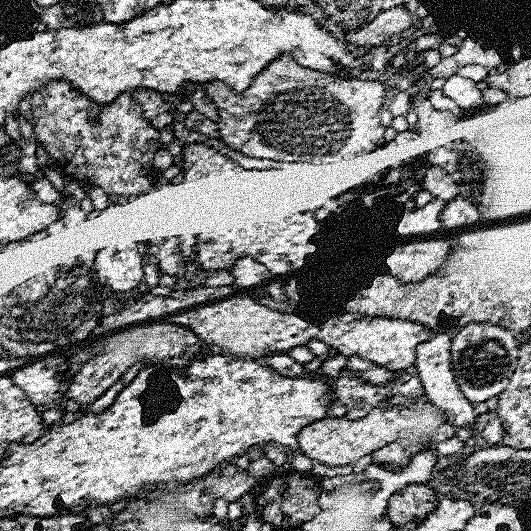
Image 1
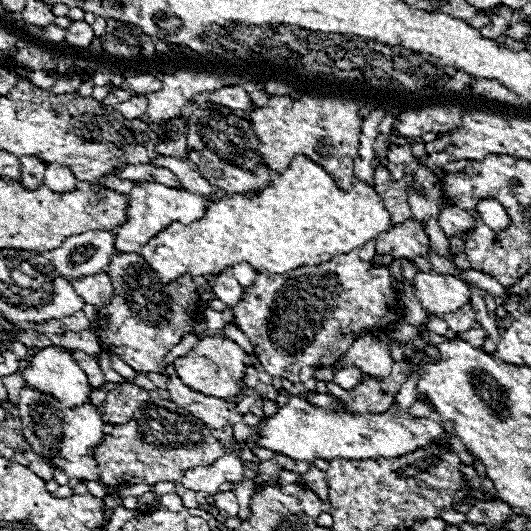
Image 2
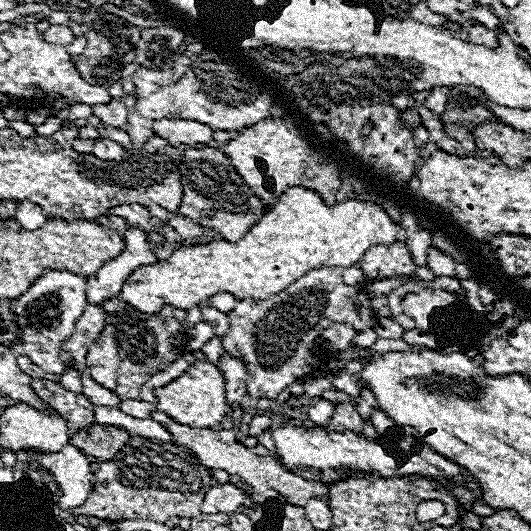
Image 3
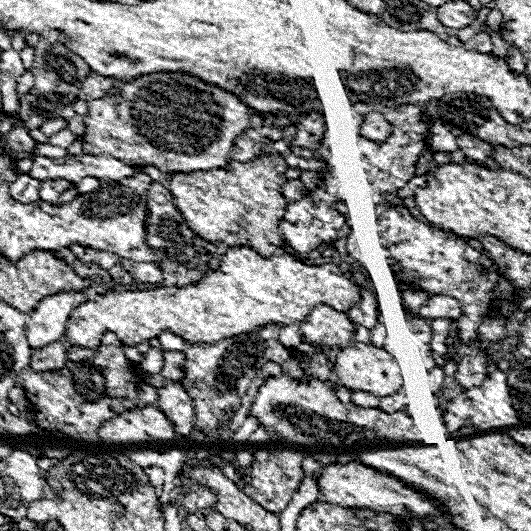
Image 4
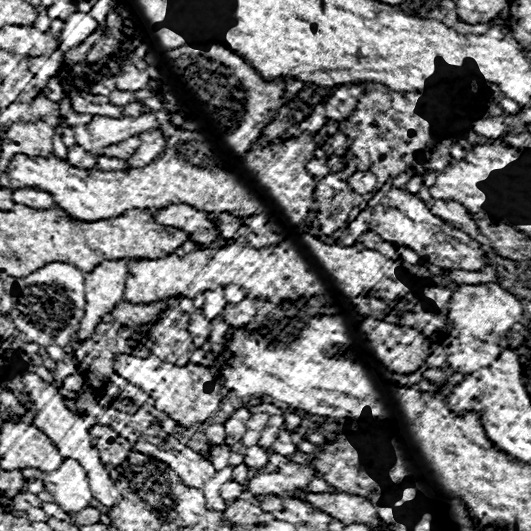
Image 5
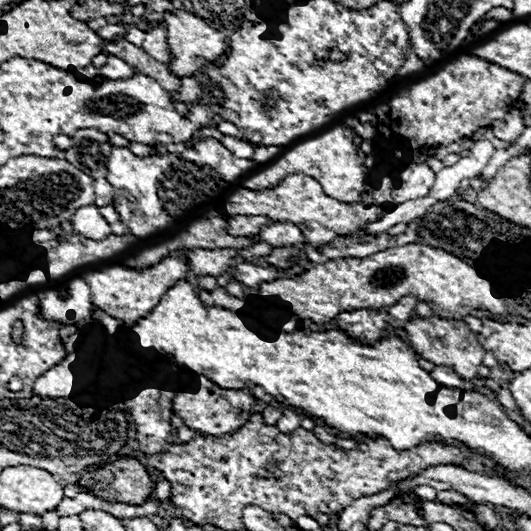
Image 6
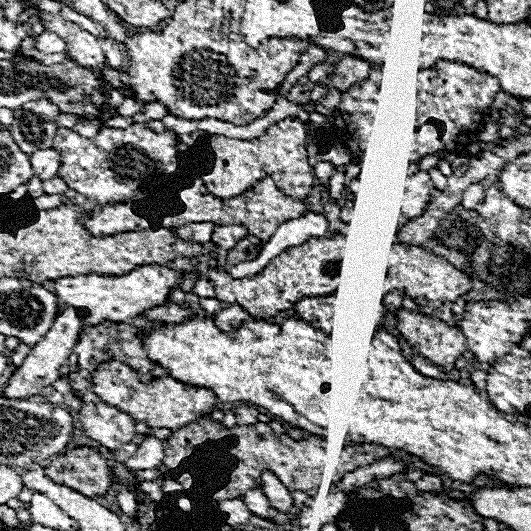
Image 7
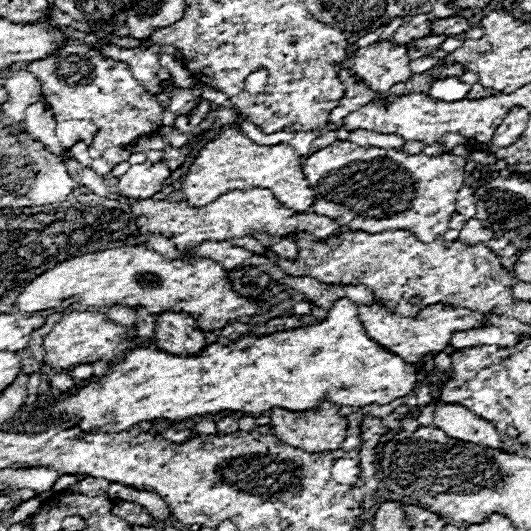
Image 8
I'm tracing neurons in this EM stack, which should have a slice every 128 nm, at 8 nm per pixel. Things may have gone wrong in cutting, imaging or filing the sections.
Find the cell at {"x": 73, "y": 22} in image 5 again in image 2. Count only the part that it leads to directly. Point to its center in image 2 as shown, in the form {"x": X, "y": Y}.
{"x": 80, "y": 35}

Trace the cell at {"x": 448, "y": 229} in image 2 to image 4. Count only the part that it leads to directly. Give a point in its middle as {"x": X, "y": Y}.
{"x": 441, "y": 307}

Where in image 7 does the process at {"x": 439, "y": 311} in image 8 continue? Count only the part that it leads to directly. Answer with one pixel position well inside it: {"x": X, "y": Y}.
{"x": 98, "y": 298}

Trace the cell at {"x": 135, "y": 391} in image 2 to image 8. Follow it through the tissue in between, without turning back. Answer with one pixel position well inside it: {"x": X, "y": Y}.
{"x": 404, "y": 528}

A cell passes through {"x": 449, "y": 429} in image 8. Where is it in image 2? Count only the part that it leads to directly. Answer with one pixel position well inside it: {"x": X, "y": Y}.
{"x": 151, "y": 207}

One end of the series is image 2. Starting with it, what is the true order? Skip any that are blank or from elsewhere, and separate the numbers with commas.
2, 3, 4, 5, 1, 7, 6, 8

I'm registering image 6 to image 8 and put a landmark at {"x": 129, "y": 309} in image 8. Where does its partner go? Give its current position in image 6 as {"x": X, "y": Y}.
{"x": 407, "y": 310}

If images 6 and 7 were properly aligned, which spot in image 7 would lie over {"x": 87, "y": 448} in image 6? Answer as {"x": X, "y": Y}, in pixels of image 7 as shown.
{"x": 42, "y": 450}

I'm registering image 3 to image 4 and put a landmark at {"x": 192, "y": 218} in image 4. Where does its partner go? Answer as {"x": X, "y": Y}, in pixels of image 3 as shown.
{"x": 247, "y": 176}

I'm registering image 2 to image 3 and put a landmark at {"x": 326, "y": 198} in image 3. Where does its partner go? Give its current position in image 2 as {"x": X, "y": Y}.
{"x": 340, "y": 179}

